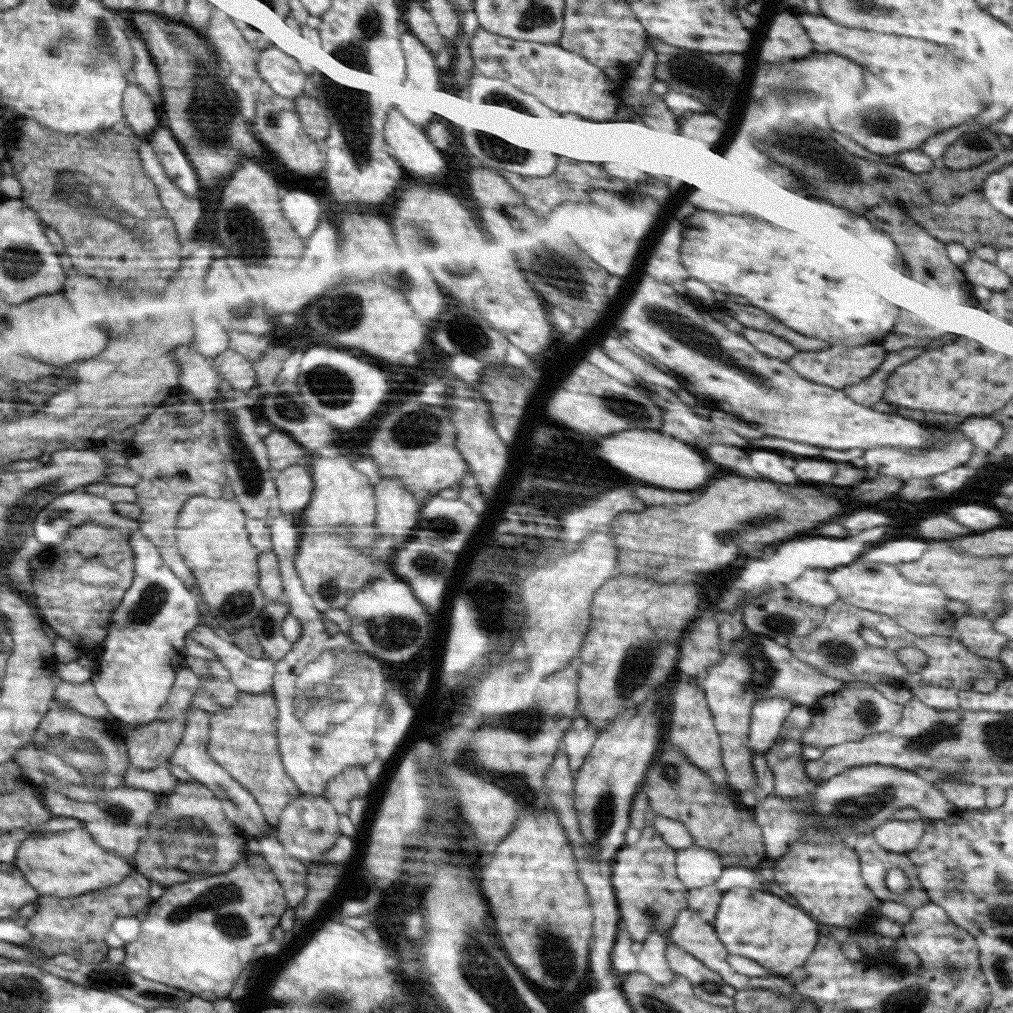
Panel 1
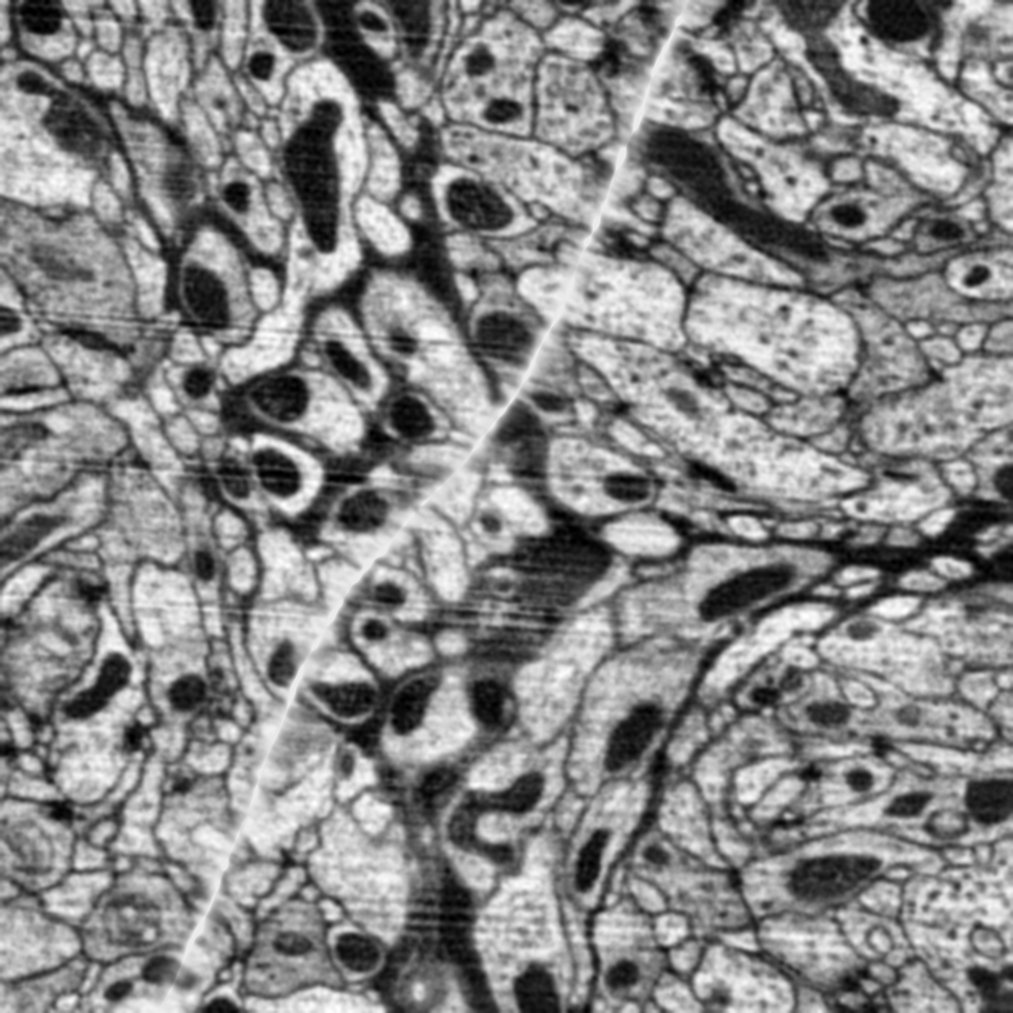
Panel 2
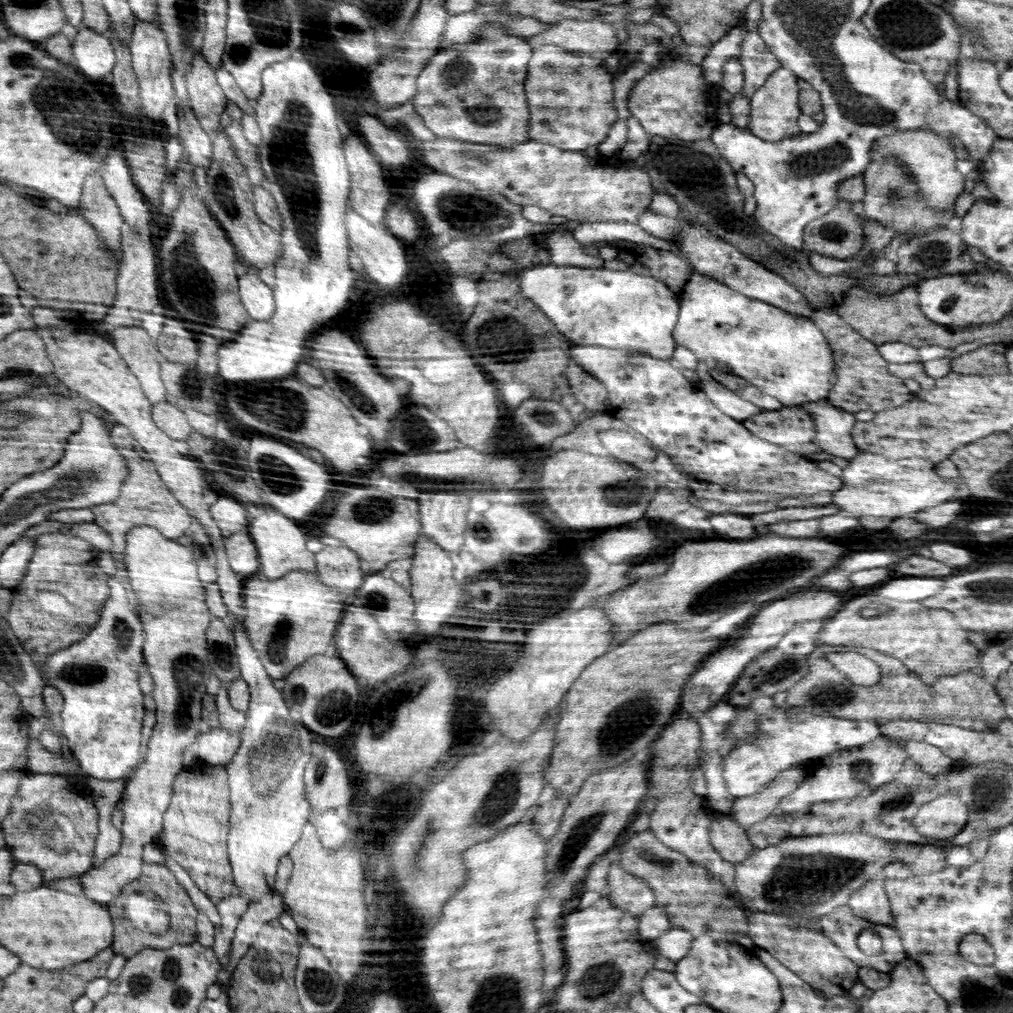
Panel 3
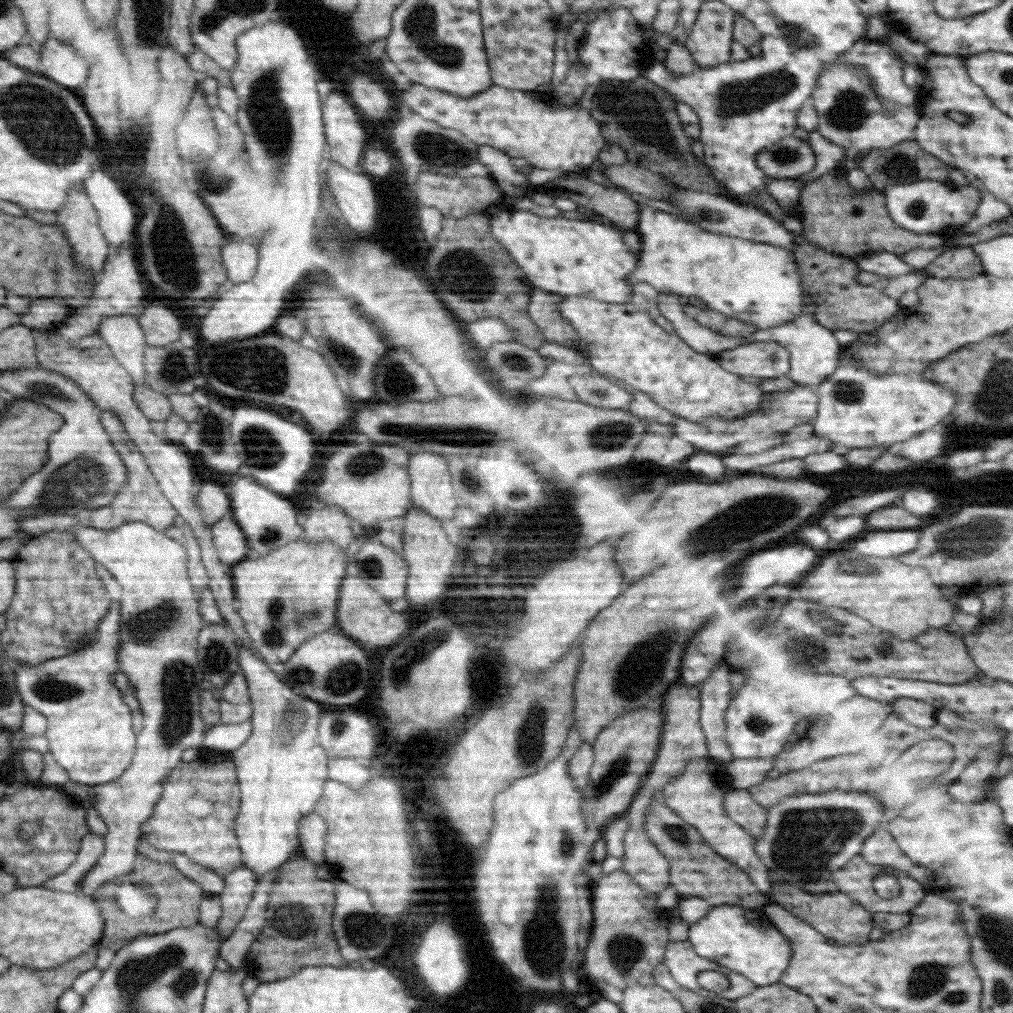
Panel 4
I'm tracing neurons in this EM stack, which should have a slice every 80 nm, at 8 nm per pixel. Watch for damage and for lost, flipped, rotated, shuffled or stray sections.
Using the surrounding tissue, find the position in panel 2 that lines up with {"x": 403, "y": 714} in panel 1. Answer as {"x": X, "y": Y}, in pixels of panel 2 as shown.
{"x": 360, "y": 773}

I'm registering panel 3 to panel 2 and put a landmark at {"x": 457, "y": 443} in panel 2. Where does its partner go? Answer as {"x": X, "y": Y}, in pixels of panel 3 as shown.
{"x": 458, "y": 451}

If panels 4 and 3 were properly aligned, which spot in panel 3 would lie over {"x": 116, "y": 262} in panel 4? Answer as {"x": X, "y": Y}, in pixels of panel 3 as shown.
{"x": 133, "y": 271}

